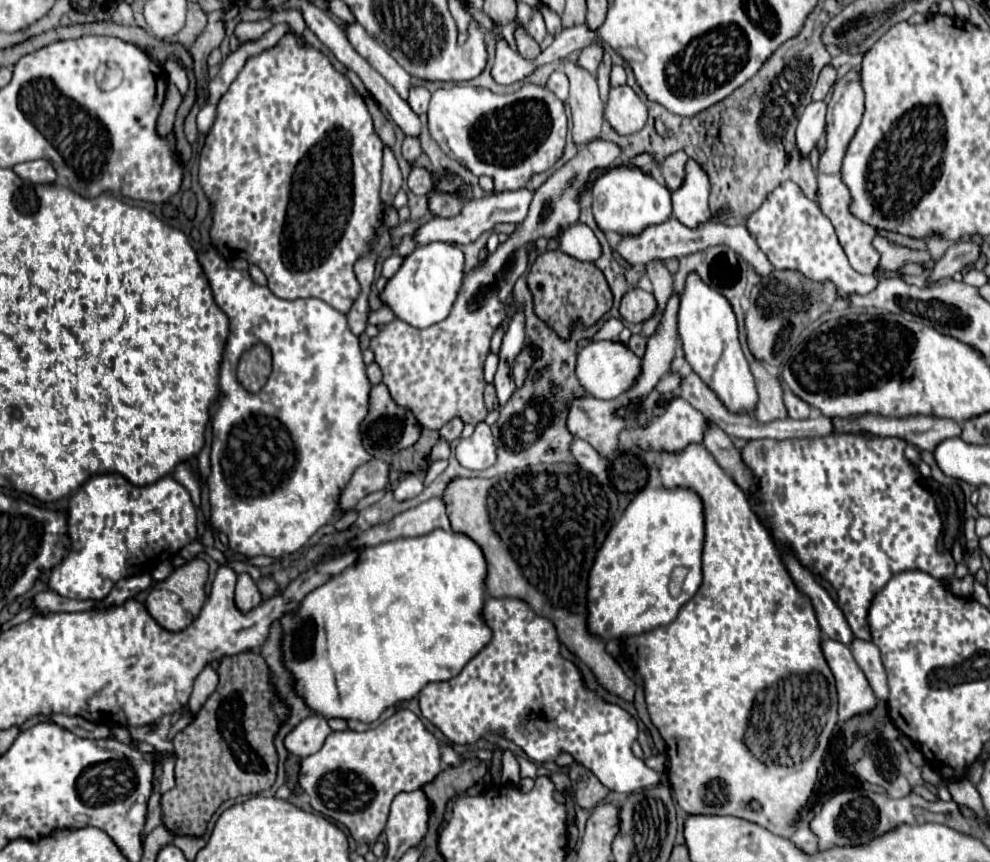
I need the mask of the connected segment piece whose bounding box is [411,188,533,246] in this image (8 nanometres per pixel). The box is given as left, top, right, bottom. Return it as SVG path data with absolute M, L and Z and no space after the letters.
M527 188L515 190L515 192L501 192L501 194L493 194L489 198L481 198L481 200L469 200L461 212L453 218L431 218L429 222L425 222L423 226L419 226L413 232L413 240L417 246L425 246L431 242L447 242L447 244L471 244L475 242L481 234L491 232L495 224L499 222L521 222L521 218L525 218L527 208L529 208L529 198L533 198L533 194Z

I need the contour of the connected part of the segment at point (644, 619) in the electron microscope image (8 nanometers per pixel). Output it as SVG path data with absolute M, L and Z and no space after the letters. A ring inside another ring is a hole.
M643 488L631 502L629 502L629 506L625 508L625 512L623 512L623 516L621 516L621 520L613 526L613 530L609 530L609 534L607 534L607 538L605 538L605 542L601 544L601 550L597 552L597 558L595 558L595 562L593 562L593 566L591 566L591 570L589 570L589 580L587 580L587 630L591 632L591 634L595 634L595 636L599 636L601 640L609 640L609 638L623 638L623 636L633 636L633 634L643 634L643 632L649 632L649 630L653 630L653 628L657 628L657 626L665 626L665 624L669 624L669 622L673 622L673 618L677 616L677 612L679 612L679 608L685 604L685 602L689 602L689 598L693 598L693 594L699 590L699 586L701 586L701 580L703 580L703 574L701 574L701 550L703 550L703 538L705 538L705 534L703 534L703 526L705 526L705 522L703 522L703 504L701 504L701 498L693 492L693 490L687 490L687 488L673 488L673 490L667 490L667 488ZM675 573L687 573L685 574L685 582L683 578L680 576L680 590L679 590L679 582L677 583L678 578L676 579L676 587L674 585L670 585L671 575L675 575Z

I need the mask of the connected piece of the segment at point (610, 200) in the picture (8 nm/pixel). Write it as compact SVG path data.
M617 164L607 168L591 186L593 194L593 216L597 226L607 232L639 234L651 224L661 224L671 216L671 192L659 184L651 174L637 166Z

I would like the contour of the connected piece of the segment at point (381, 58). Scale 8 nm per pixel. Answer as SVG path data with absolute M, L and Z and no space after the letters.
M359 22L347 24L345 36L357 54L363 56L397 90L397 94L401 94L401 98L407 98L411 76L403 70L403 66L399 66L397 60L375 38L371 38Z

